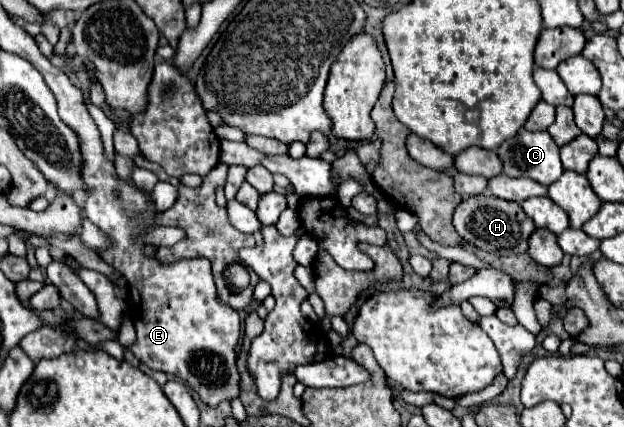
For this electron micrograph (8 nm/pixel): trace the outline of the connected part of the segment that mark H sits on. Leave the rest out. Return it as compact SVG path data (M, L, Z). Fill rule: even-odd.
M488 192L462 200L454 210L454 228L464 242L492 254L512 256L528 250L528 236L534 232L534 222L524 214L520 204L496 198Z

